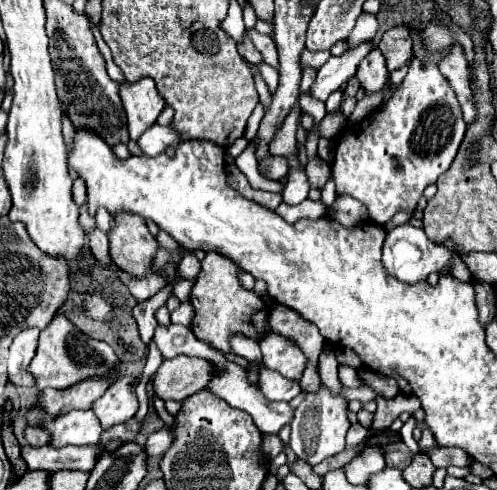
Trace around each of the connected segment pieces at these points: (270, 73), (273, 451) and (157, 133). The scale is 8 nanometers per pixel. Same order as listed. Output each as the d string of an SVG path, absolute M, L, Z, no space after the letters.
M262 63L262 65L260 65L260 73L262 73L262 79L266 81L266 85L268 85L270 93L274 93L274 91L276 91L276 87L278 87L278 73L276 73L270 65L266 65L266 63Z
M272 435L272 437L264 437L264 453L270 457L270 459L274 459L280 451L282 451L282 441L280 441L280 437L278 435Z
M154 123L140 135L140 139L136 143L144 155L156 157L156 155L164 153L166 147L176 147L178 143L182 143L182 139L180 139L178 131L172 131L172 127L162 127L162 125Z

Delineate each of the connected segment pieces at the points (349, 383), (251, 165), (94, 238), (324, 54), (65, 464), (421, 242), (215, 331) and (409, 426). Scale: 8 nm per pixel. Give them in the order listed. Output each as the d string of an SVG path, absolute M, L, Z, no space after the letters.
M340 365L340 381L346 387L360 387L362 385L358 371L354 367L348 367L348 365Z
M254 138L248 143L244 151L235 159L235 165L247 177L252 188L281 194L284 189L284 183L279 181L270 181L264 179L260 175L255 158L256 146L257 139Z
M94 227L92 233L88 235L88 239L90 239L90 251L94 253L94 257L100 263L112 263L110 255L108 255L108 237L106 237L106 233L100 231L98 227Z
M304 49L302 51L302 55L300 55L300 67L302 69L306 69L306 67L312 67L312 69L320 69L326 61L330 59L330 51L308 51L308 49Z
M50 445L22 449L22 457L28 463L28 469L44 469L44 471L70 469L90 473L94 467L96 453L98 447L74 447L74 445L66 445L60 449L54 449Z
M404 223L404 225L396 225L388 237L386 237L386 243L384 243L384 255L382 255L382 261L384 261L384 267L390 275L394 275L396 279L400 281L406 281L406 283L418 283L420 279L426 279L430 273L434 271L440 271L442 267L452 267L452 277L460 279L460 281L468 281L472 279L472 273L468 271L468 267L464 265L464 261L460 259L458 253L446 249L446 247L440 247L436 243L432 243L426 233L410 223Z
M208 251L206 257L202 259L202 269L194 281L190 295L190 303L194 307L194 319L190 323L190 329L194 331L196 337L210 343L214 349L222 353L232 353L230 347L232 335L246 335L252 337L254 341L260 341L270 333L268 325L270 309L262 297L258 297L254 291L246 291L240 285L238 275L242 271L244 269L236 261L226 259L216 251Z
M410 416L408 421L404 423L403 427L400 430L400 435L402 441L404 441L405 445L410 448L412 453L416 454L419 452L419 446L417 441L413 437L413 430L417 427L417 421Z

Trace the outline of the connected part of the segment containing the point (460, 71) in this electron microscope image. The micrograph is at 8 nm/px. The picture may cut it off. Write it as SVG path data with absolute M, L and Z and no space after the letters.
M460 45L452 47L452 51L446 57L440 59L440 71L450 79L452 87L458 95L466 125L472 125L478 111L476 111L476 105L474 105L472 87L470 87L468 77L466 77L468 75L468 65L466 65L466 59L464 59L464 49Z

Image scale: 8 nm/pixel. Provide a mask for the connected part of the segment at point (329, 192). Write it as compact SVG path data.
M331 175L327 184L324 186L324 188L321 191L320 201L326 207L330 207L332 205L332 203L334 203L335 199L336 199L336 189L335 189L335 185L333 183L333 177Z

